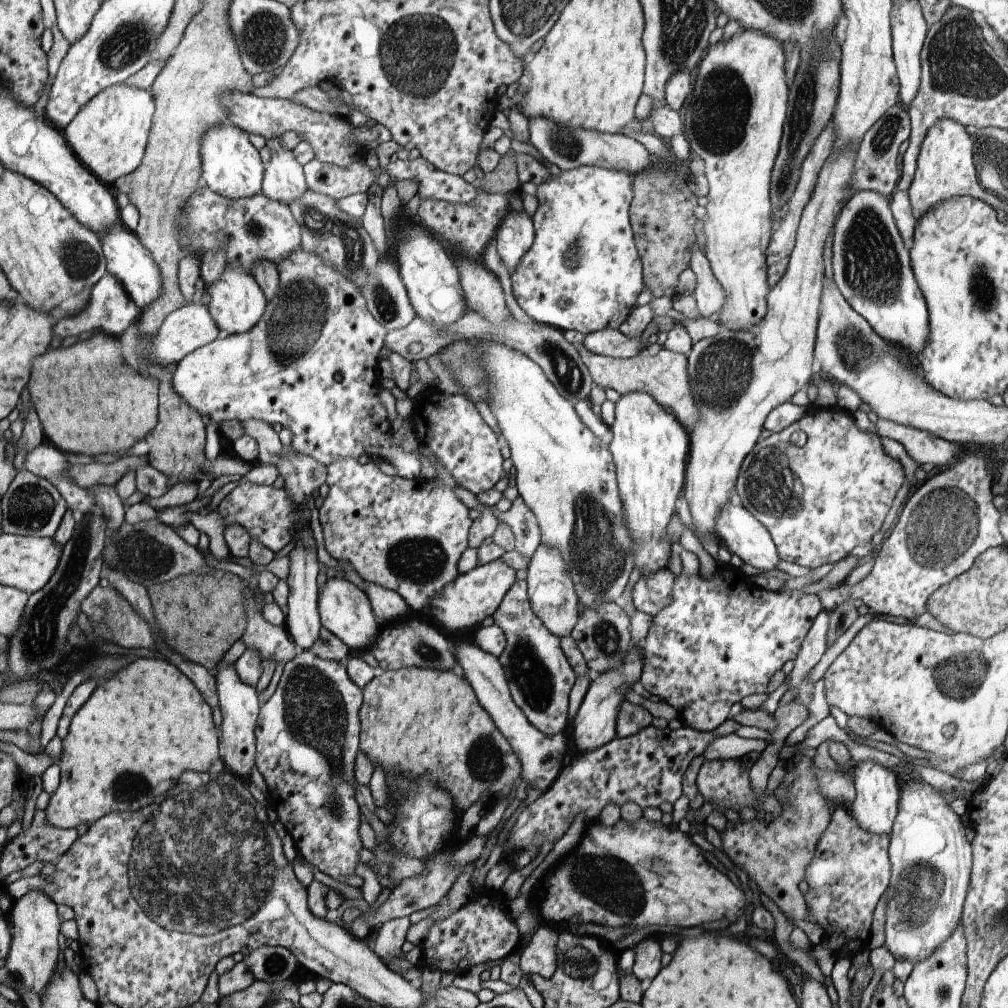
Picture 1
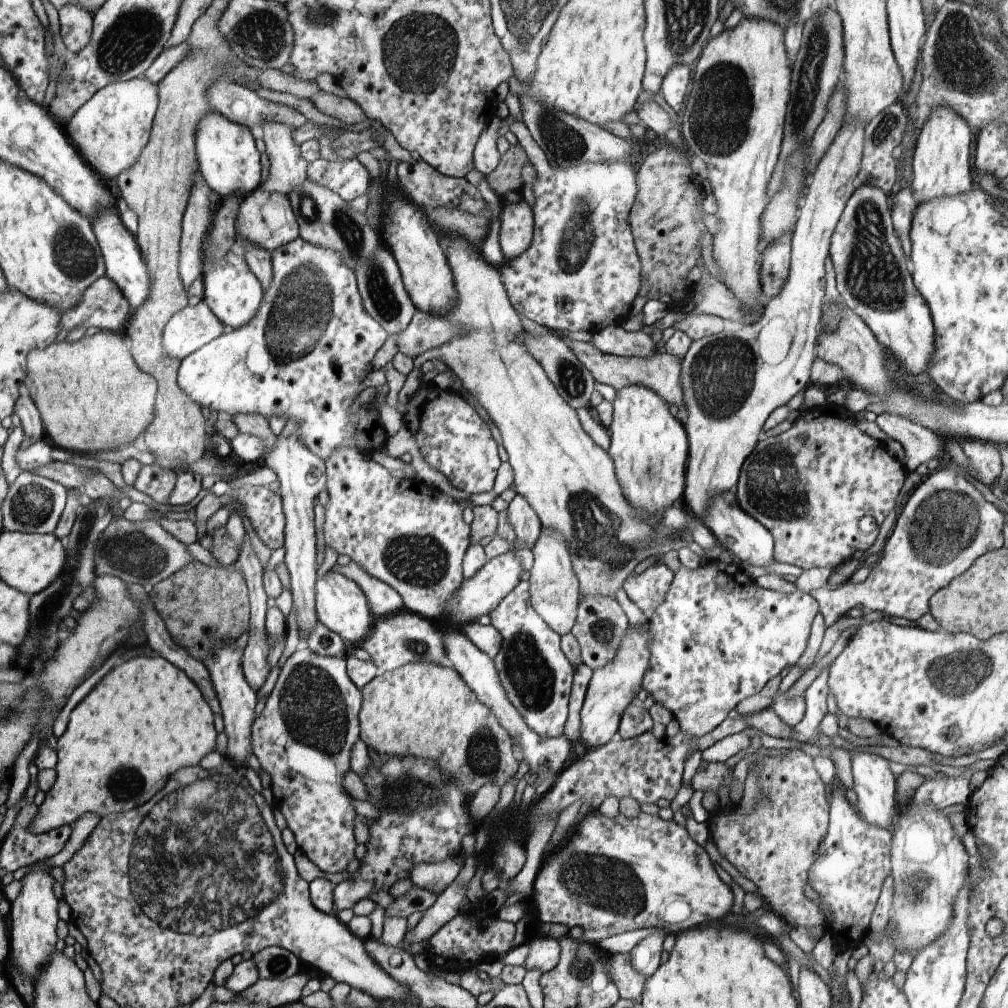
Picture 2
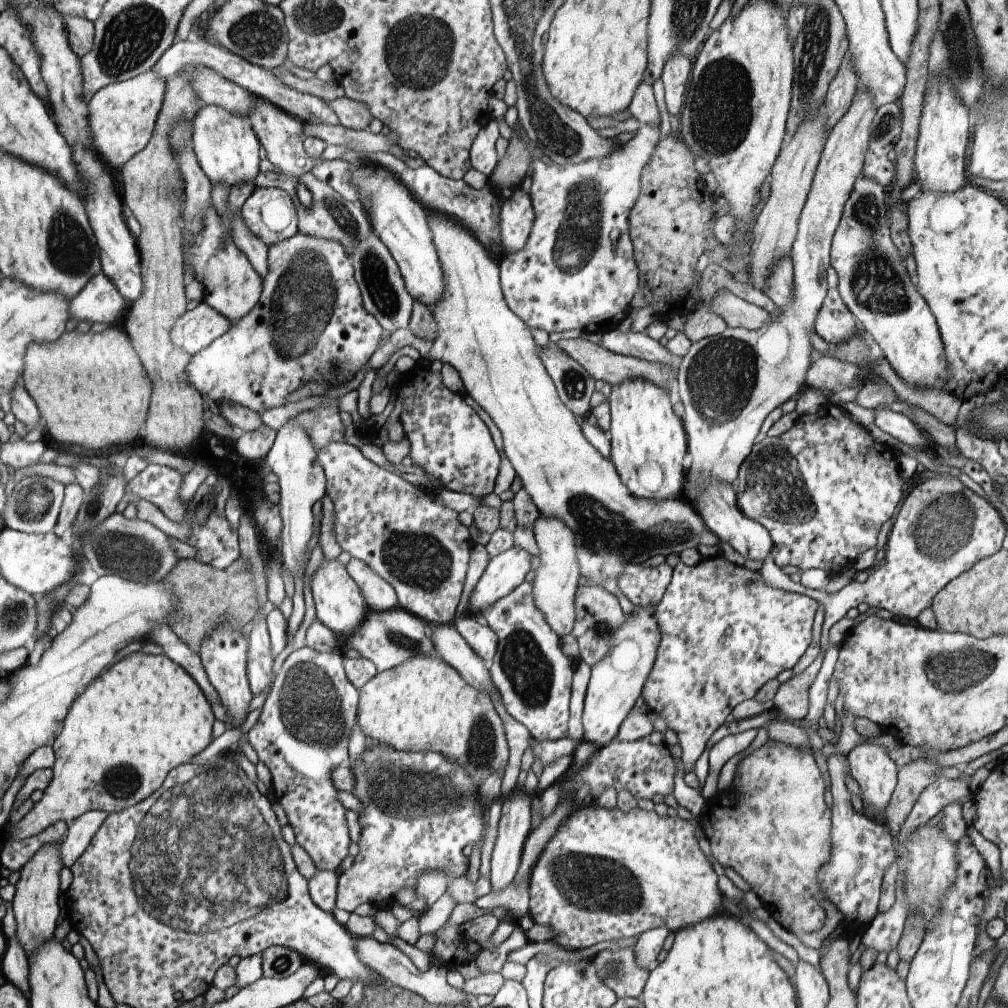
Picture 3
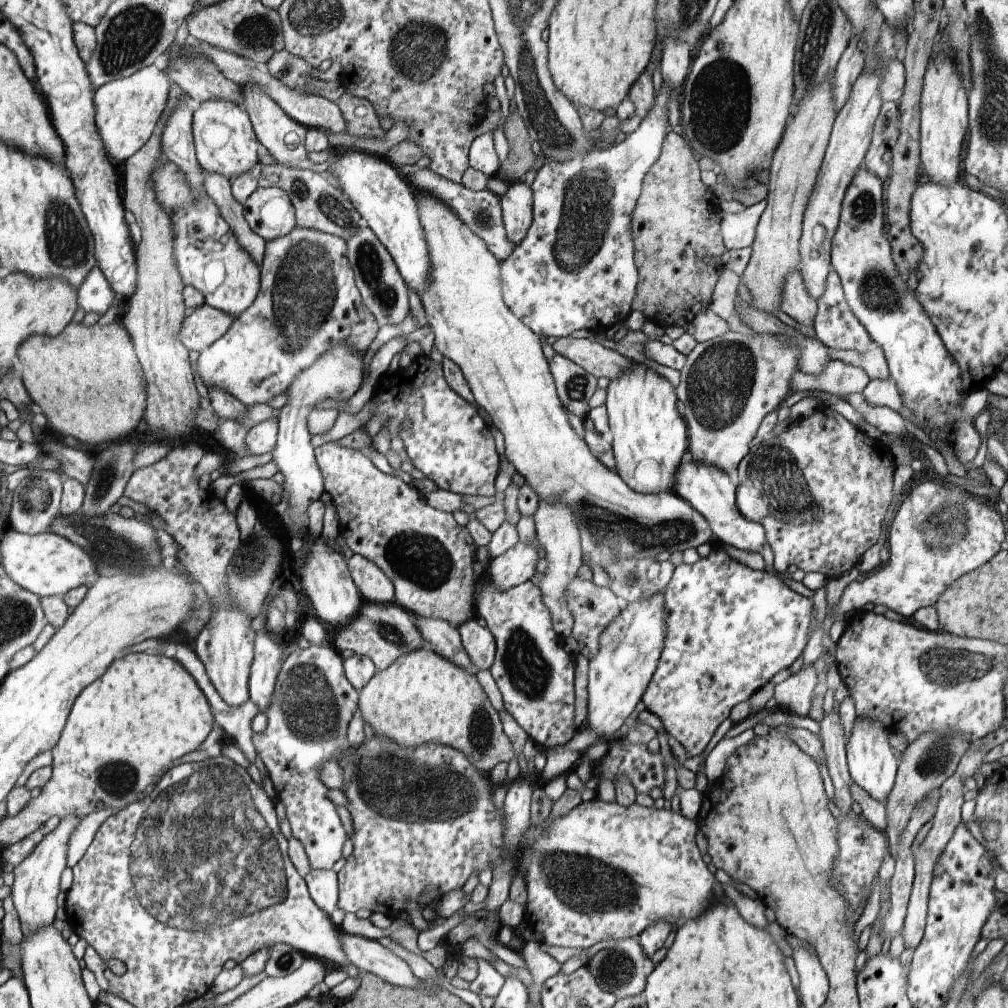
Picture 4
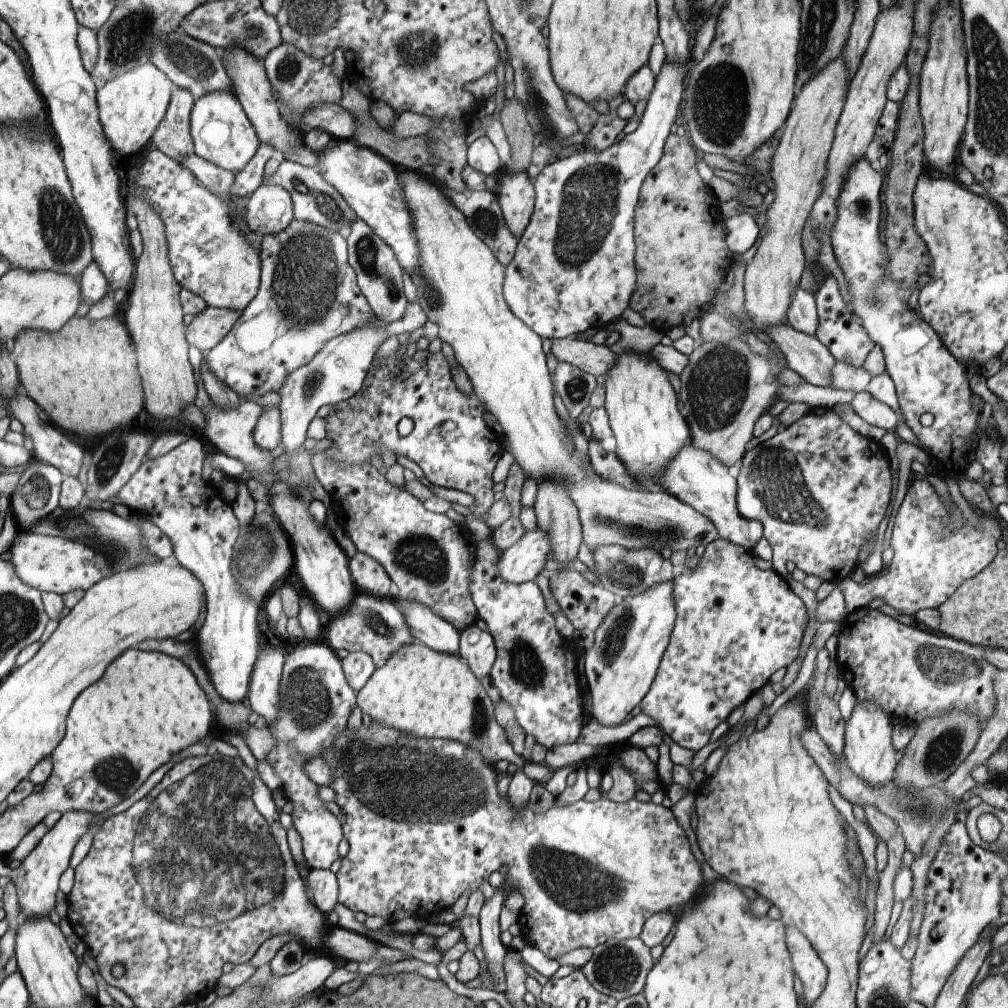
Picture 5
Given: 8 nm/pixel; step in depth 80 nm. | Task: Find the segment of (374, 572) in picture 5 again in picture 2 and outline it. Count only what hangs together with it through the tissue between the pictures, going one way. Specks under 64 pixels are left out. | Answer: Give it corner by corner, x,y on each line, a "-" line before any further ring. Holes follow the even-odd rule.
353,560
346,566
340,566
336,563
330,571
340,573
360,585
366,598
368,598
374,618
379,619
405,610
403,600
394,588
382,580
370,576
370,573

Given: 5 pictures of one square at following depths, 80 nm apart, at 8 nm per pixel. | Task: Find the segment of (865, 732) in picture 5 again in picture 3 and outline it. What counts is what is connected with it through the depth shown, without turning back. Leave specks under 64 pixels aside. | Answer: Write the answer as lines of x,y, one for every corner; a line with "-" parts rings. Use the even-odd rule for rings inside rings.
865,738
865,741
862,741
852,748
847,755
849,774
861,788
861,798
864,802
864,806
868,805
871,809
875,810
875,814
878,813
880,816
894,792
899,767
888,755
888,748
872,741
872,738

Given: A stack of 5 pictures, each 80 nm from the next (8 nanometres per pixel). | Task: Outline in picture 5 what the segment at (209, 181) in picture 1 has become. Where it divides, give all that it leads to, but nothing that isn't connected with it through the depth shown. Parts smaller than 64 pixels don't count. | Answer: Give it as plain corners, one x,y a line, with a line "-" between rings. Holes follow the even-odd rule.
231,90
214,91
195,101
190,115
190,132
195,153
216,166
239,173
252,160
258,148
256,129
252,128
244,106

